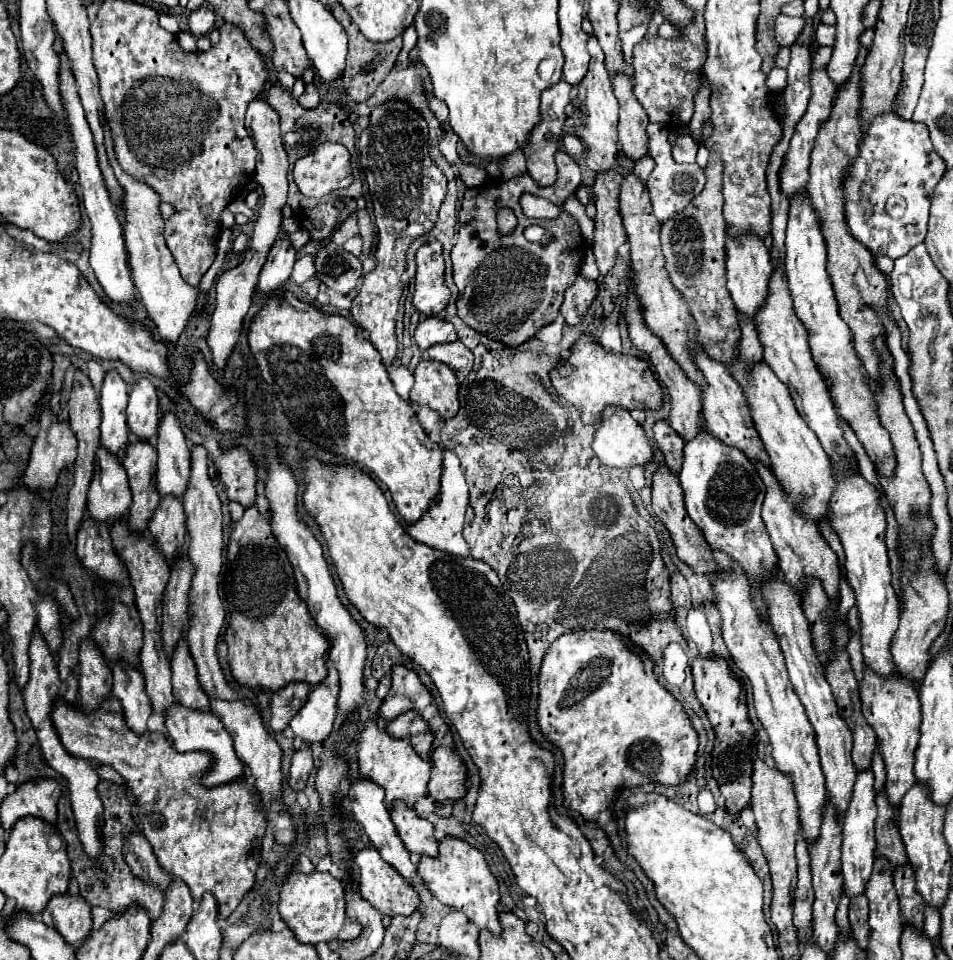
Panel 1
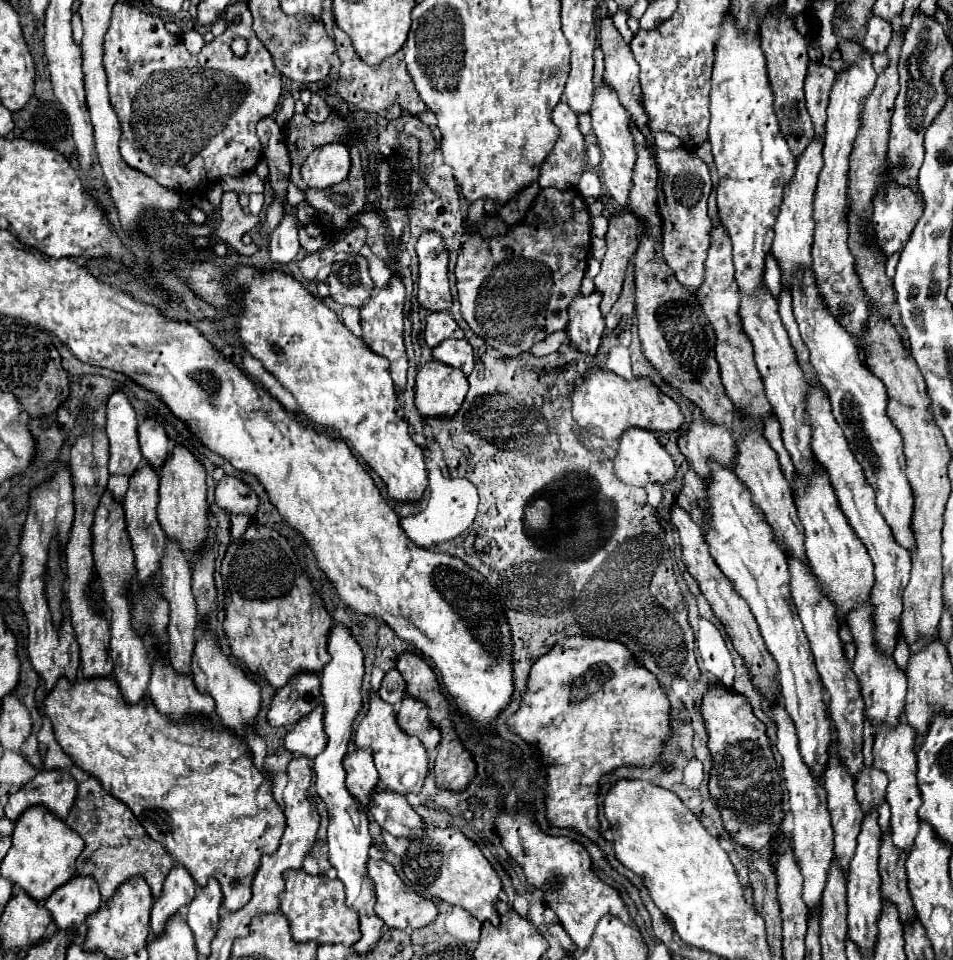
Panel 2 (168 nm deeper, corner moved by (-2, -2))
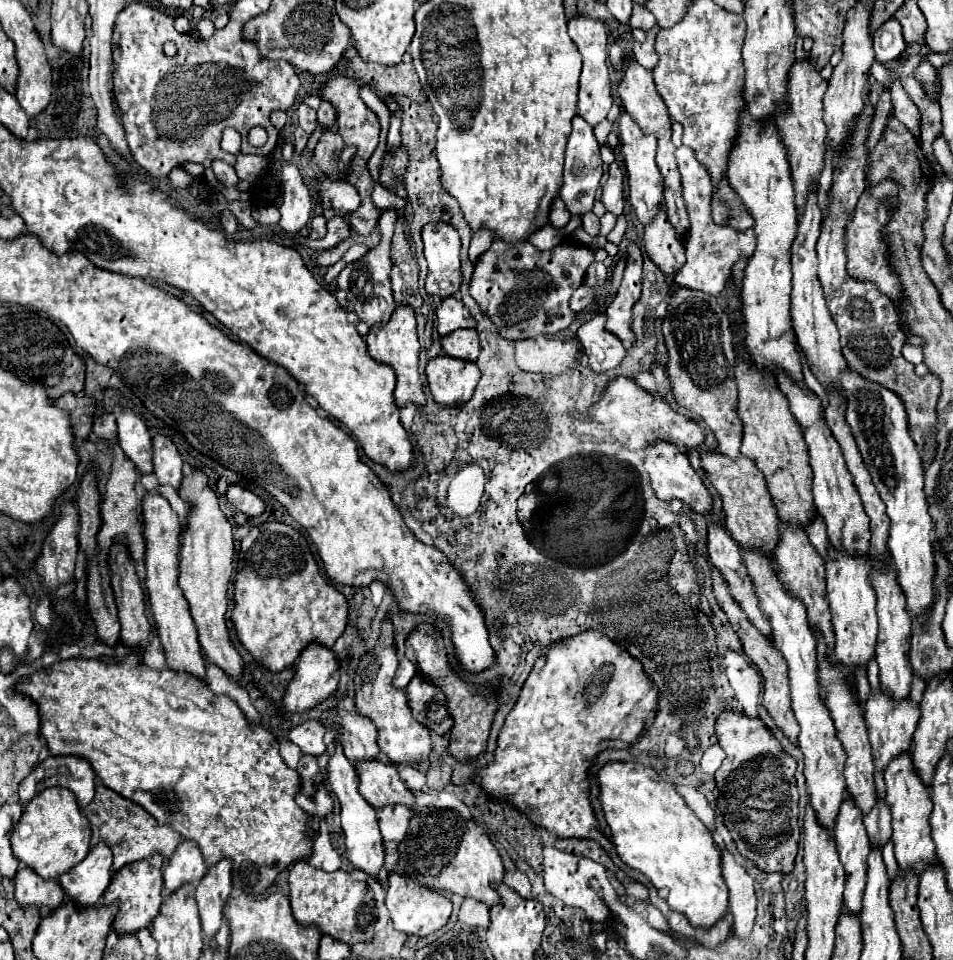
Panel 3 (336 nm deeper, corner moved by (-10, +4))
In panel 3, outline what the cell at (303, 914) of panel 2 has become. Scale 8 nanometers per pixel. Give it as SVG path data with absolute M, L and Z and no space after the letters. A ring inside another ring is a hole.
M299 860L289 872L289 898L293 916L301 926L317 926L323 934L345 944L367 942L373 938L375 928L375 898L367 882L357 882L351 874L323 872Z

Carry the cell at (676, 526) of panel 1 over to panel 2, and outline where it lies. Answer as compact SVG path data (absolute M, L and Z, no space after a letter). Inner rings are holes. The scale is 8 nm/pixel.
M673 506L671 508L671 522L677 526L679 530L679 536L681 536L681 544L683 544L683 562L687 566L687 572L697 580L703 596L707 598L707 602L711 604L713 608L713 614L719 618L719 622L723 624L727 636L731 638L735 650L739 652L739 656L743 658L747 670L749 670L749 676L753 680L753 686L755 690L759 692L761 696L761 706L763 706L763 712L769 712L777 700L779 700L779 680L777 680L777 664L773 660L773 656L767 652L765 644L763 644L763 638L759 634L759 628L757 628L757 622L755 618L751 616L749 608L747 608L747 602L743 598L739 598L739 594L731 588L731 582L721 574L719 566L715 564L713 556L709 554L709 548L703 540L703 534L699 534L699 526L691 520L691 516L681 510L679 506Z

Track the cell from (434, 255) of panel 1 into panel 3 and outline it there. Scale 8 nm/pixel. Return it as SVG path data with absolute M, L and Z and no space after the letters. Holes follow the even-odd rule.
M429 222L423 228L421 238L425 244L425 258L429 262L429 274L425 280L427 294L439 298L455 296L461 286L461 240L457 230L447 226L447 222Z

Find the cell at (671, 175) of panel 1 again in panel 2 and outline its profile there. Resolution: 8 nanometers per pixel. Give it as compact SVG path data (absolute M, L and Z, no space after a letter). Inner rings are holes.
M687 148L659 150L659 214L663 220L663 256L675 278L689 290L697 290L705 278L705 258L711 242L711 220L707 216L707 198L711 192L711 176L707 164Z

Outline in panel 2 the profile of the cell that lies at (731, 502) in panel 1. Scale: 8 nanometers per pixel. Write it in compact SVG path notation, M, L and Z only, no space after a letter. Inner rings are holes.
M713 464L711 482L707 486L707 498L709 528L705 542L709 544L709 552L715 558L721 572L731 580L735 592L739 592L739 596L749 604L751 614L759 624L765 646L779 666L783 706L797 728L799 752L805 764L811 768L811 772L817 778L821 778L829 762L829 748L833 744L833 724L823 702L823 684L815 670L815 660L789 592L787 556L775 542L771 526L765 524L763 514L753 506L751 492L747 492L747 486L735 476L733 470Z

